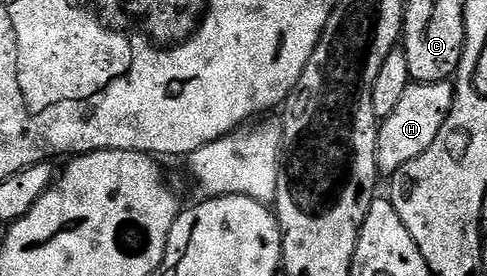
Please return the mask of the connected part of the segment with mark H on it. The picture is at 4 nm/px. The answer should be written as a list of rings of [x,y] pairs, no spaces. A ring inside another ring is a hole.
[[[451,82],[409,83],[394,113],[383,119],[376,132],[377,172],[381,176],[391,177],[395,171],[402,169],[402,165],[406,165],[406,161],[414,161],[414,157],[422,157],[422,153],[430,149],[434,137],[438,137],[438,129],[442,129],[442,121],[446,121],[454,99],[455,89]]]

